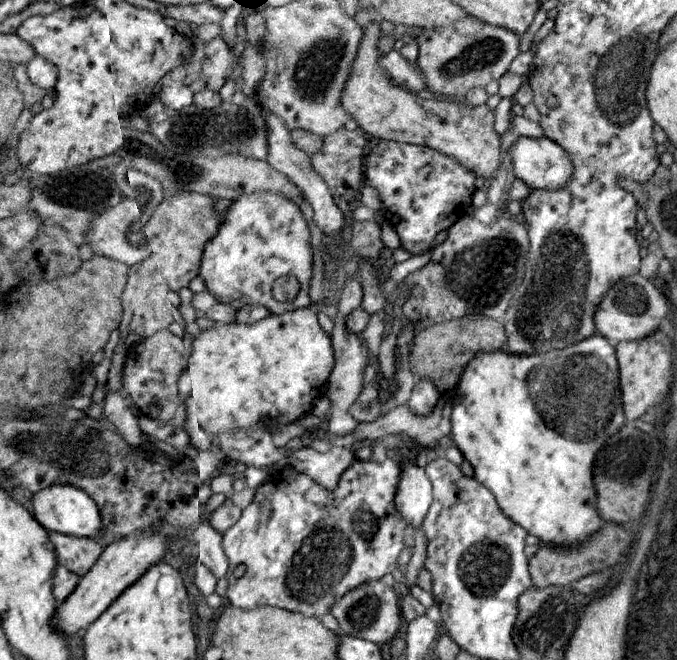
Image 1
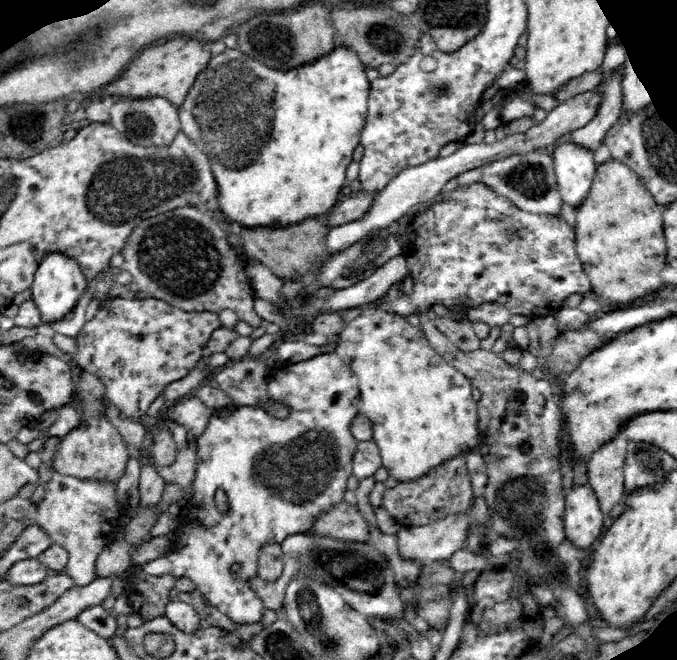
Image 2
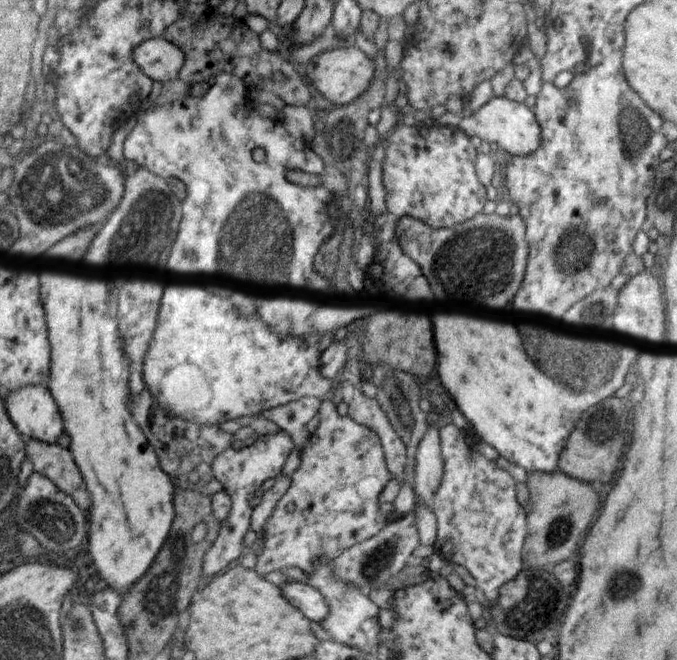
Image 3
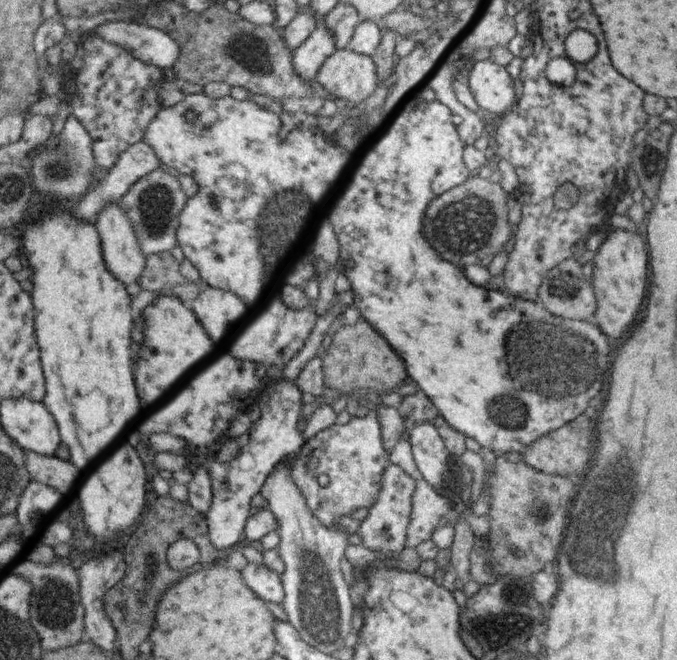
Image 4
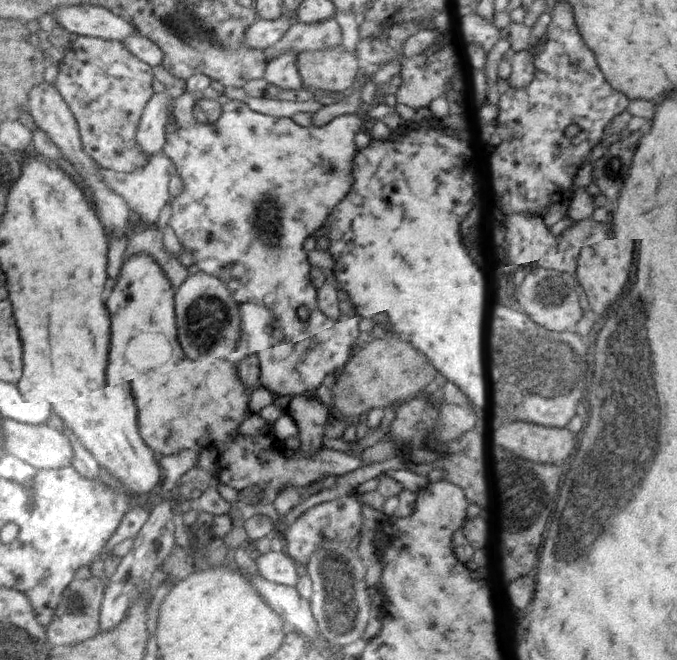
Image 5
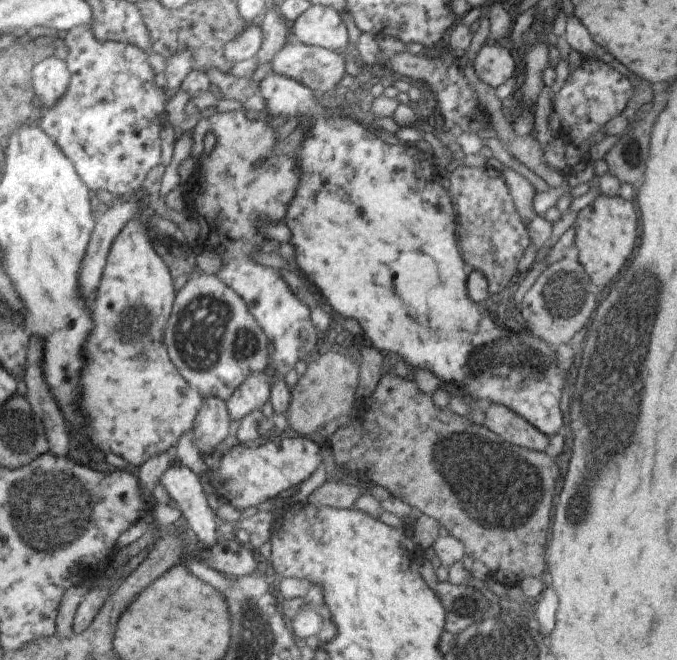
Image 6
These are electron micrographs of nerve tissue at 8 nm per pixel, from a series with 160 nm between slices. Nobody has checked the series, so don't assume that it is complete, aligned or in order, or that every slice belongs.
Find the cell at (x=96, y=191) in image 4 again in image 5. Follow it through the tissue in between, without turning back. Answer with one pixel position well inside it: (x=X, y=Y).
(x=149, y=137)

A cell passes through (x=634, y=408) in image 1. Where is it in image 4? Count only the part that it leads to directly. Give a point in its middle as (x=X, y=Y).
(x=620, y=268)

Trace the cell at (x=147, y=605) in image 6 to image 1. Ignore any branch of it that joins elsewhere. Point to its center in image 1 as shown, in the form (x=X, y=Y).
(x=292, y=656)

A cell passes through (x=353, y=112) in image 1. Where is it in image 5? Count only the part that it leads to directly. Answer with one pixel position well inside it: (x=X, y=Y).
(x=331, y=70)

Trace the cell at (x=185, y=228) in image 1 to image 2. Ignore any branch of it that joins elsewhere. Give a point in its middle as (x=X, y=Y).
(x=343, y=522)

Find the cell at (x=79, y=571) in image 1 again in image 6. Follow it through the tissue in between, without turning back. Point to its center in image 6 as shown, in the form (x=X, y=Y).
(x=11, y=437)

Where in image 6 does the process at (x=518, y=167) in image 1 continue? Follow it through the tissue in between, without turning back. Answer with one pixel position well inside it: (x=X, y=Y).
(x=493, y=64)

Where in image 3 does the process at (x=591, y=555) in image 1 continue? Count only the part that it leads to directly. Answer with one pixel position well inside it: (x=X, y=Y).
(x=558, y=511)

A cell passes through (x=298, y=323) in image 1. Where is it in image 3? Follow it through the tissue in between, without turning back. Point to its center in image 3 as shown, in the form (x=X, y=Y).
(x=203, y=363)

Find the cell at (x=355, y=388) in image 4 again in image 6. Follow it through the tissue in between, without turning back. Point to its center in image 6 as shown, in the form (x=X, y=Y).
(x=326, y=391)

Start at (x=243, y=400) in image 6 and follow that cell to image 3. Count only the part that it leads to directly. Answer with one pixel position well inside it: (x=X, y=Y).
(x=245, y=245)

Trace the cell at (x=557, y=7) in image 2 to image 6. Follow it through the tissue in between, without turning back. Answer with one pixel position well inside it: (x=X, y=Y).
(x=386, y=656)

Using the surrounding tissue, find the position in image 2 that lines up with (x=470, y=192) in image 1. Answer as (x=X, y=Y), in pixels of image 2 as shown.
(x=122, y=296)

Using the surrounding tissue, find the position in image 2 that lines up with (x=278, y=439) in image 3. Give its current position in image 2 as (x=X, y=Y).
(x=460, y=325)

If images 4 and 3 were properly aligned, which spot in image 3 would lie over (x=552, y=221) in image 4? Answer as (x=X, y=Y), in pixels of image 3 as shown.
(x=559, y=249)

